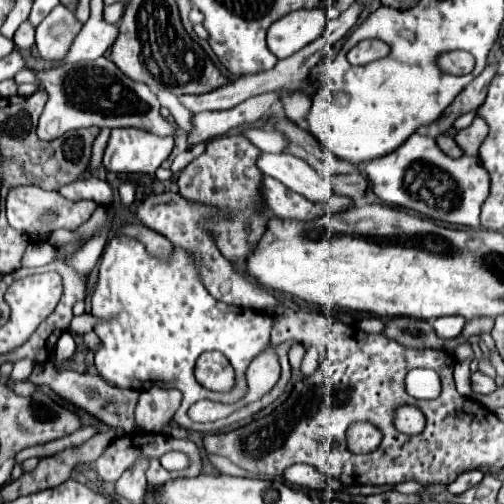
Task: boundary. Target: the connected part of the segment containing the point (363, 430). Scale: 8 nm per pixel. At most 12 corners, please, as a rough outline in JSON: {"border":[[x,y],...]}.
{"border":[[355,423],[347,433],[353,453],[371,453],[381,431],[369,423]]}

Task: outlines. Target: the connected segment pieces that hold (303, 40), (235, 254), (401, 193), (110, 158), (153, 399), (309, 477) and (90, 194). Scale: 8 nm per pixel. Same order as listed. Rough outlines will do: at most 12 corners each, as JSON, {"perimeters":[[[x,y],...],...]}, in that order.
{"perimeters":[[[325,9],[293,11],[269,27],[267,45],[287,59],[325,31]],[[223,135],[179,173],[179,193],[219,205],[217,247],[245,265],[265,233],[259,149]],[[413,133],[369,163],[373,193],[479,227],[489,173]],[[113,129],[103,165],[115,173],[155,173],[173,137]],[[177,389],[139,395],[135,427],[161,433],[181,403]],[[311,465],[285,469],[287,483],[305,489],[345,489]],[[97,177],[79,179],[61,187],[71,201],[89,199],[109,207],[113,187]]]}

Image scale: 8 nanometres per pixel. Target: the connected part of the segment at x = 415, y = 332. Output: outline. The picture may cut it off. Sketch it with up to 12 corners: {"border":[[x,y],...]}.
{"border":[[387,319],[383,333],[407,347],[443,341],[427,321]]}

